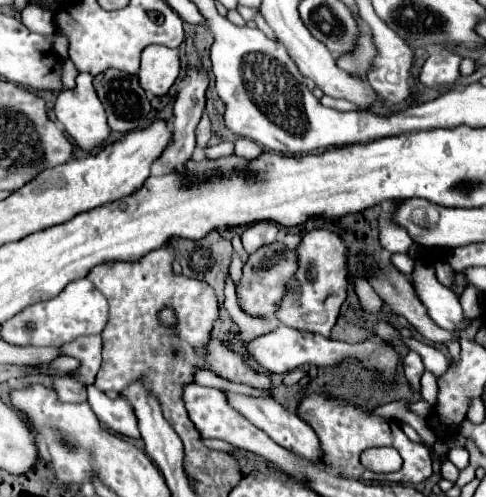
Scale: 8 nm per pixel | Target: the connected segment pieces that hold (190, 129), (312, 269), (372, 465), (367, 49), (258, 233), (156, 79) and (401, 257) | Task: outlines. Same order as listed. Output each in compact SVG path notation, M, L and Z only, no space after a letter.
M206 69L188 71L184 77L186 85L178 89L178 97L174 101L174 121L172 121L172 139L164 149L164 159L170 171L178 171L192 157L196 147L194 129L204 111L204 91L208 87Z
M312 229L302 235L302 241L296 247L298 255L298 269L294 277L286 283L284 297L276 309L276 319L282 325L298 331L320 333L330 337L330 329L338 321L340 305L346 299L348 287L348 271L346 271L346 245L340 235L328 229Z
M392 447L369 448L361 454L360 461L374 473L394 473L402 467L402 457Z
M362 25L362 35L358 39L358 47L356 51L352 51L350 55L342 55L338 57L338 63L344 71L352 73L352 75L358 75L358 77L366 77L368 73L368 67L372 65L372 57L374 57L374 47L372 47L372 41L370 41L370 33L368 29Z
M260 221L260 223L254 223L250 225L244 233L242 233L242 243L244 243L244 249L248 253L254 253L256 249L264 247L264 245L272 245L276 239L278 239L278 225L276 223L270 223L270 221Z
M150 45L142 51L140 85L152 95L166 95L180 75L180 53L160 45Z
M392 253L390 261L392 261L406 277L408 277L408 275L412 273L412 269L414 269L414 261L412 261L410 255L406 255L406 253Z

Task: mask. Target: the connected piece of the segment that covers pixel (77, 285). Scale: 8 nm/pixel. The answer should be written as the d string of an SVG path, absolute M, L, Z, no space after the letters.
M76 279L54 299L30 305L10 321L4 323L2 339L12 345L38 345L38 347L60 347L80 335L102 333L108 323L108 301L106 297L88 281Z

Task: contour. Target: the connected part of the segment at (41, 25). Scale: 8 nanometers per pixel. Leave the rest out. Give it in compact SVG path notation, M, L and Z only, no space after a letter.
M32 5L32 7L26 7L22 11L22 23L34 31L34 33L42 33L42 35L52 35L56 31L56 21L54 21L54 13L52 11L46 11L38 5Z

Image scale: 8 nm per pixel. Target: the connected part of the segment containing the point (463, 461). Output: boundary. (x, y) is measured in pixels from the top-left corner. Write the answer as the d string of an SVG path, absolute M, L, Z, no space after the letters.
M451 448L447 457L459 470L469 465L470 455L465 448Z

